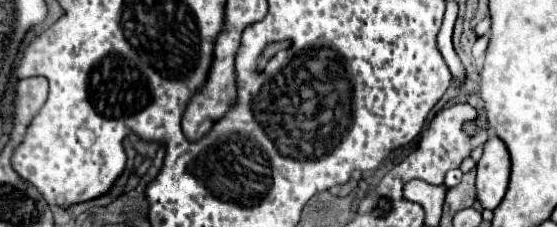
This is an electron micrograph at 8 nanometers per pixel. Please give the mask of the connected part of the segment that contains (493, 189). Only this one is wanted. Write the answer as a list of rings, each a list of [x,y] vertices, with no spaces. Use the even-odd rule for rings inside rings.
[[[490,135],[484,143],[482,159],[478,161],[478,201],[484,209],[496,209],[506,193],[510,181],[510,155],[502,139]]]

